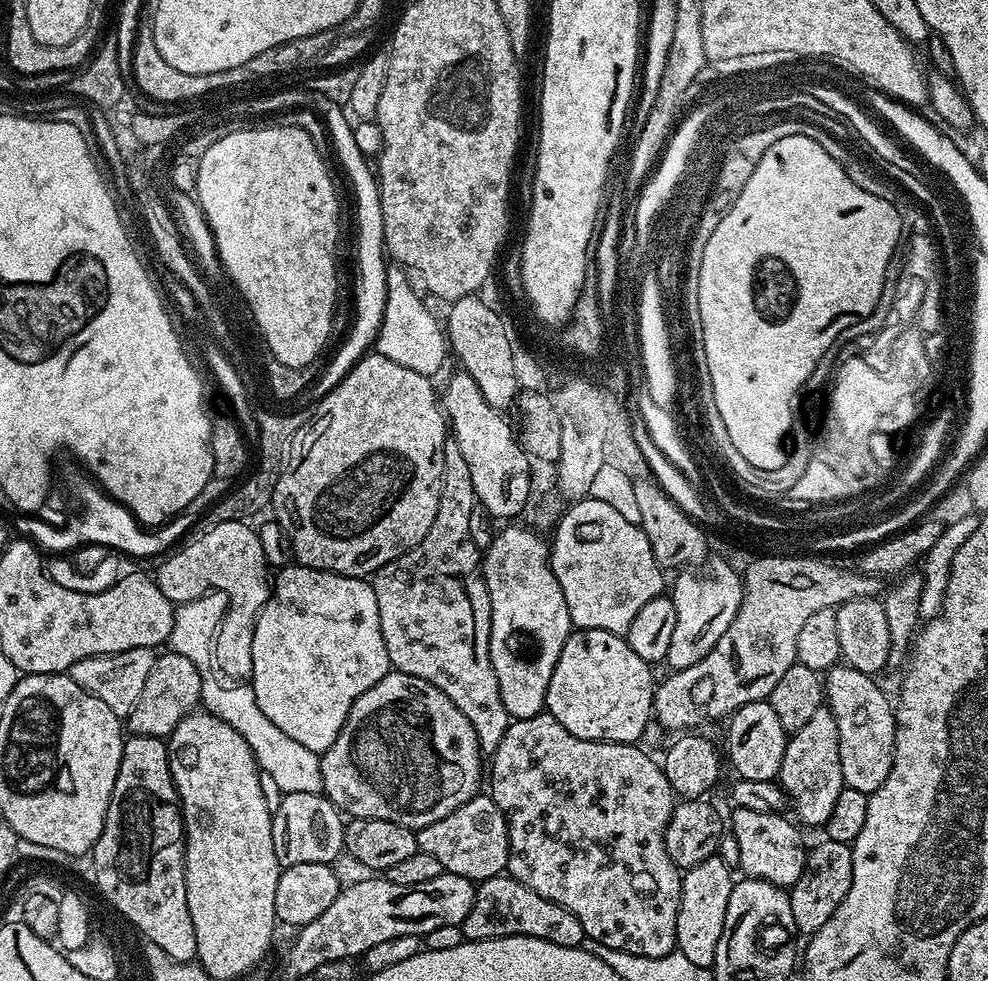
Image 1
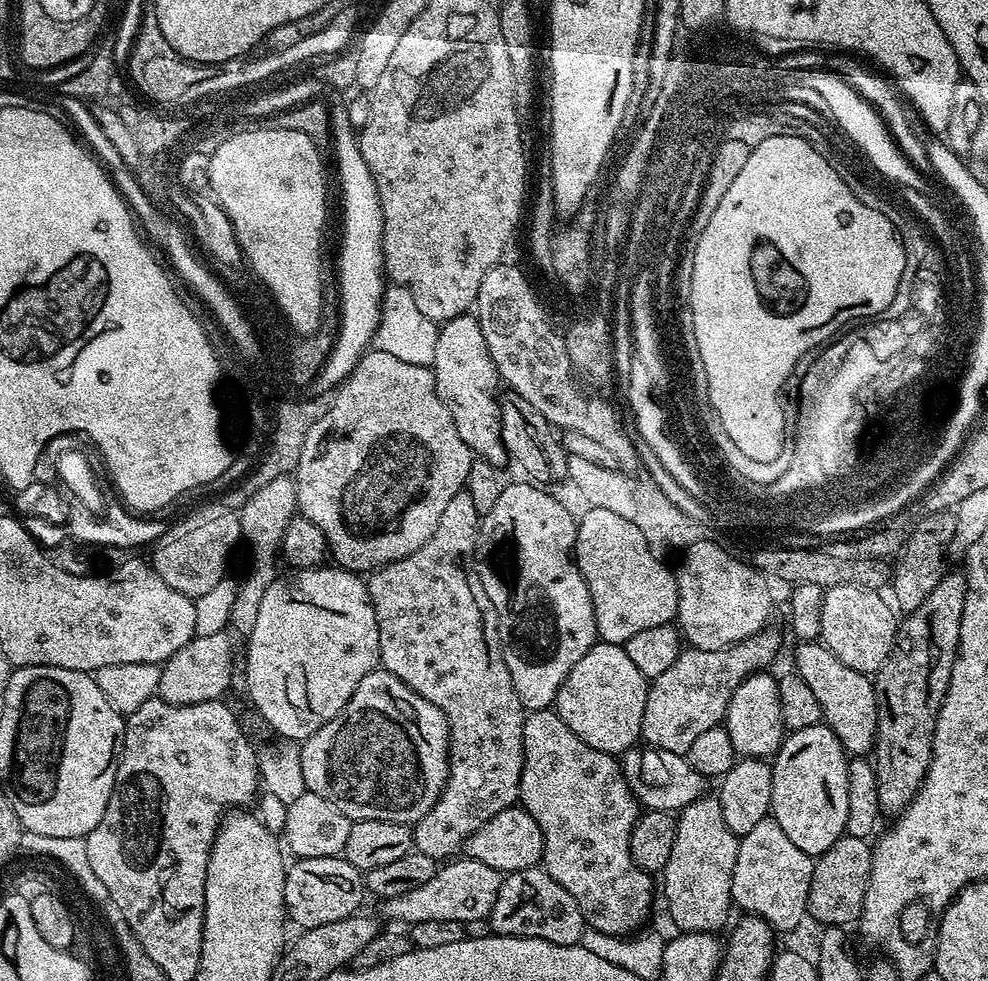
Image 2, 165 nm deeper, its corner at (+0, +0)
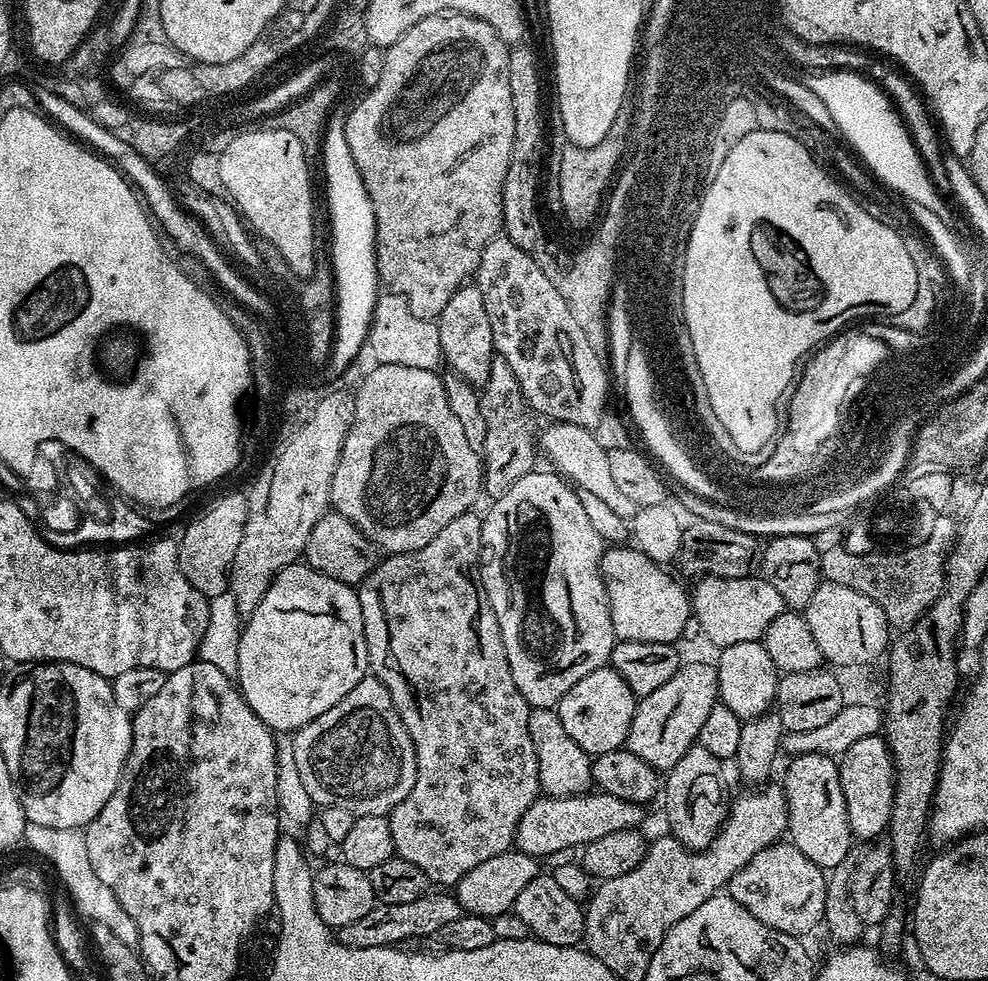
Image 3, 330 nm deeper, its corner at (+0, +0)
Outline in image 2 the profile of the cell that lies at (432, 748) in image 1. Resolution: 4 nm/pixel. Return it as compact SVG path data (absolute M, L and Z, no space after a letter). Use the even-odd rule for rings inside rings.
M377 670L366 674L366 678L362 678L362 682L358 682L358 690L354 690L354 694L350 694L350 702L346 702L346 706L338 715L330 718L330 722L326 722L326 726L322 726L322 730L318 730L311 738L303 741L299 745L298 753L307 791L318 794L322 798L326 798L326 802L338 806L338 810L342 810L342 814L346 814L349 820L353 822L358 820L385 820L386 822L415 826L440 801L444 784L448 781L448 741L448 723L442 710L438 710L438 706L426 702L426 698L422 698L414 689L406 686L406 682L402 682L394 674Z

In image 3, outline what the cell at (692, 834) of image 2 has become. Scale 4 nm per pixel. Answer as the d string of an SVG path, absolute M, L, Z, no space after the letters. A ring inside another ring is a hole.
M695 744L665 775L667 776L666 786L664 788L663 785L662 798L664 794L664 814L669 826L667 829L671 835L676 837L676 840L682 842L683 845L686 845L692 851L708 848L710 842L720 832L720 828L728 814L728 797L726 798L722 768L724 766L720 760L714 758L705 747Z

